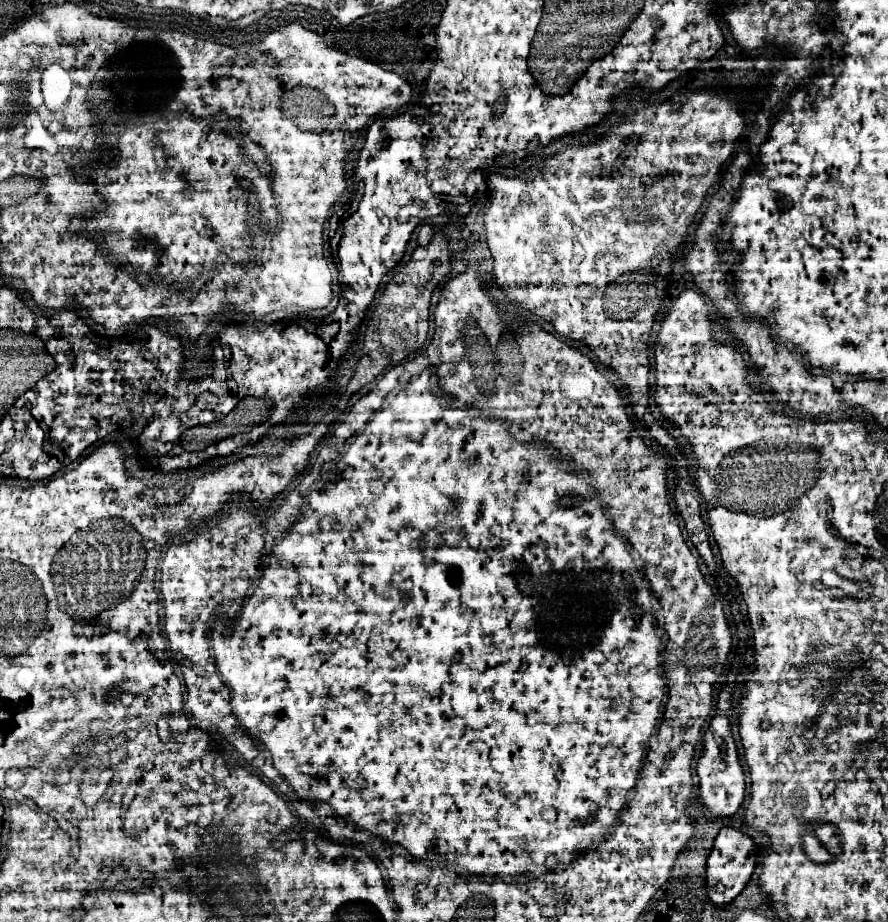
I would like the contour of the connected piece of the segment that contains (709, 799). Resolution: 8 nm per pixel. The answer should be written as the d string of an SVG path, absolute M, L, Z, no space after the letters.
M712 719L712 745L704 743L704 751L702 757L698 759L696 773L700 777L698 783L700 803L710 811L712 817L732 817L744 799L746 785L744 785L744 771L738 761L738 751L728 719Z

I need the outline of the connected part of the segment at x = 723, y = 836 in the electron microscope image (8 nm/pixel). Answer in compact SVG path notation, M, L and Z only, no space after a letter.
M722 827L706 861L706 895L716 905L728 905L746 887L756 867L756 847L750 837L732 827Z

